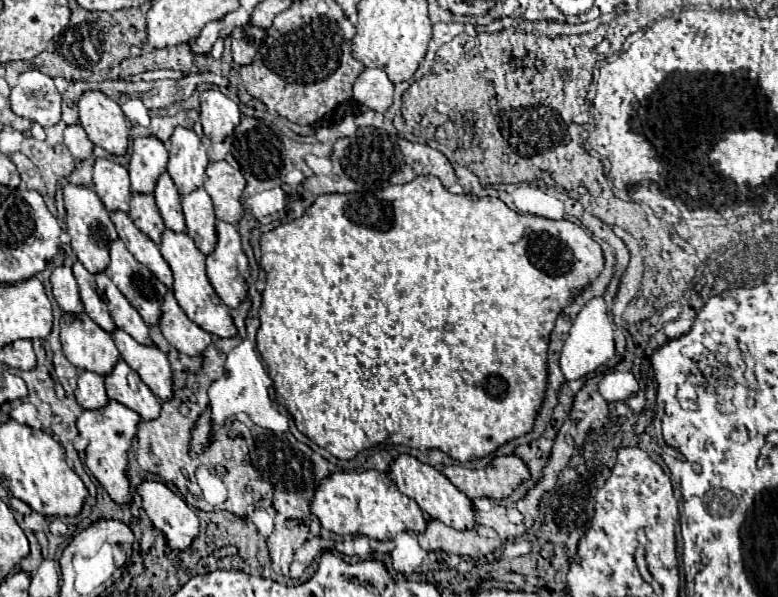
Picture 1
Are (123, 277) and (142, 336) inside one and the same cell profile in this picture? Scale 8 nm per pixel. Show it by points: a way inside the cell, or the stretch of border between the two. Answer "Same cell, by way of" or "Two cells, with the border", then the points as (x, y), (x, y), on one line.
Two cells, with the border (105, 271), (107, 276), (115, 283), (115, 286), (124, 294), (124, 297), (139, 312), (146, 325), (148, 325)

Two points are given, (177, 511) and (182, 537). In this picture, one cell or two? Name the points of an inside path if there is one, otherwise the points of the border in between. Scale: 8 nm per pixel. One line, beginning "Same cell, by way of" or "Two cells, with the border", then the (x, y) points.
Same cell, by way of (180, 537)

